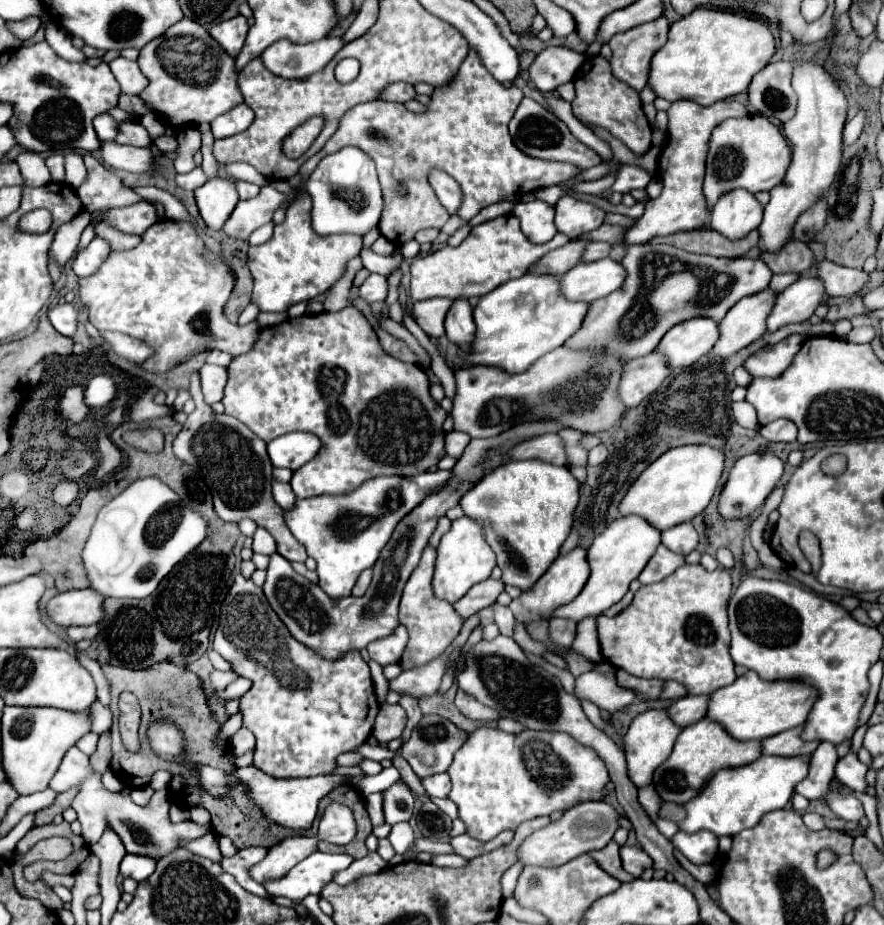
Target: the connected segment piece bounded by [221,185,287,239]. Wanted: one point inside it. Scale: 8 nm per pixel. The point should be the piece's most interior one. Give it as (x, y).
(248, 215)

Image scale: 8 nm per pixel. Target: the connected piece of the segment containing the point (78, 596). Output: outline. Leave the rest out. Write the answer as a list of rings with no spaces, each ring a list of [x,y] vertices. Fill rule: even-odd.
[[[91,589],[65,591],[55,595],[47,603],[47,615],[55,625],[95,625],[101,619],[103,597],[97,597]]]

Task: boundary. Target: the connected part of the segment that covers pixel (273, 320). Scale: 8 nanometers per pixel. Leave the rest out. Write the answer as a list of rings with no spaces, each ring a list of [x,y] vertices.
[[[260,312],[259,315],[257,315],[257,321],[259,321],[259,325],[261,325],[261,327],[273,327],[275,325],[278,325],[279,323],[282,323],[287,318],[287,312]]]

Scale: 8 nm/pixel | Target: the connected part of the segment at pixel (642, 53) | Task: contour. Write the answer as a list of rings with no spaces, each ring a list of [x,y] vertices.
[[[659,17],[655,21],[649,21],[649,23],[643,23],[643,25],[637,25],[625,33],[617,33],[611,41],[609,41],[609,47],[613,51],[611,55],[611,71],[613,71],[613,77],[619,79],[619,81],[625,81],[631,89],[635,91],[641,91],[645,85],[647,85],[647,73],[649,73],[649,61],[653,57],[653,53],[665,45],[667,41],[667,31],[669,31],[669,23],[665,17]]]

